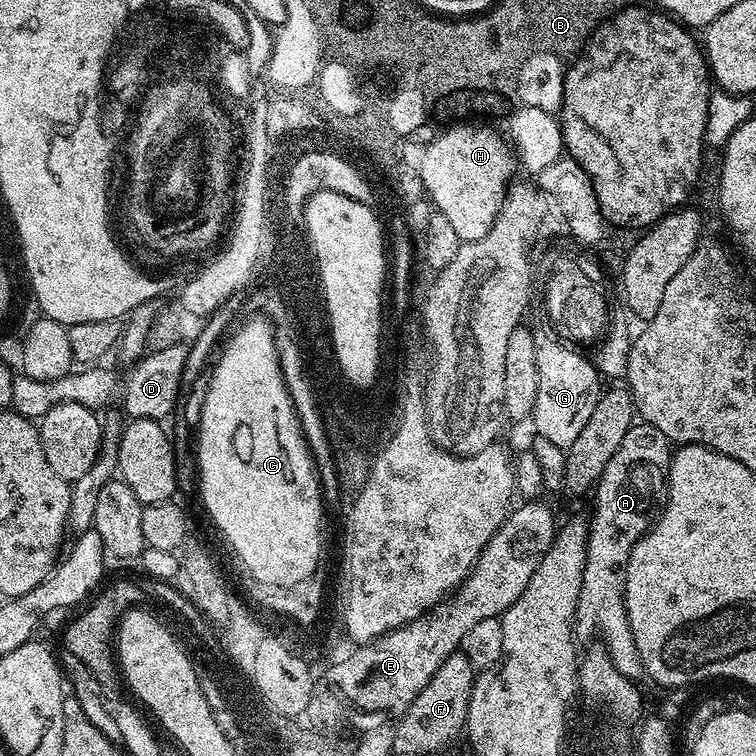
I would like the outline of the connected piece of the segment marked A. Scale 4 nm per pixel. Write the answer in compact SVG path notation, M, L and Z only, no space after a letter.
M648 424L648 432L656 440L644 440L644 444L632 440L628 452L618 451L610 458L594 485L596 509L590 515L586 570L582 574L582 594L574 629L581 641L597 636L618 672L633 682L639 681L639 676L643 677L646 671L624 605L624 568L634 546L648 533L668 498L668 467L674 451L662 430Z

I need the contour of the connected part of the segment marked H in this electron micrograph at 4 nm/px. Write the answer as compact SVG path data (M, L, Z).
M492 126L483 131L452 132L440 143L419 153L418 161L424 180L432 189L436 211L446 214L460 241L483 238L500 212L504 196L514 180L512 175L518 172L517 157L509 141L503 135L500 137Z

